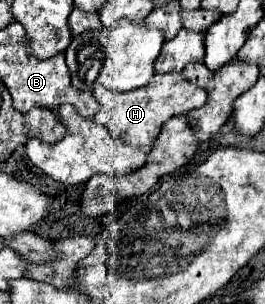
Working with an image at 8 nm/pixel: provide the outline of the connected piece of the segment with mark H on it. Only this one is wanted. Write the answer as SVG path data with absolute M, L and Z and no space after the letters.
M175 71L175 73L153 75L147 87L141 87L135 91L109 93L107 89L101 89L101 91L97 89L97 99L101 103L99 111L93 117L97 123L107 125L113 137L123 137L131 145L151 147L161 131L161 125L173 115L189 113L191 109L203 107L203 103L207 101L207 91L199 91L195 83L187 83L187 79L183 79L183 75Z

